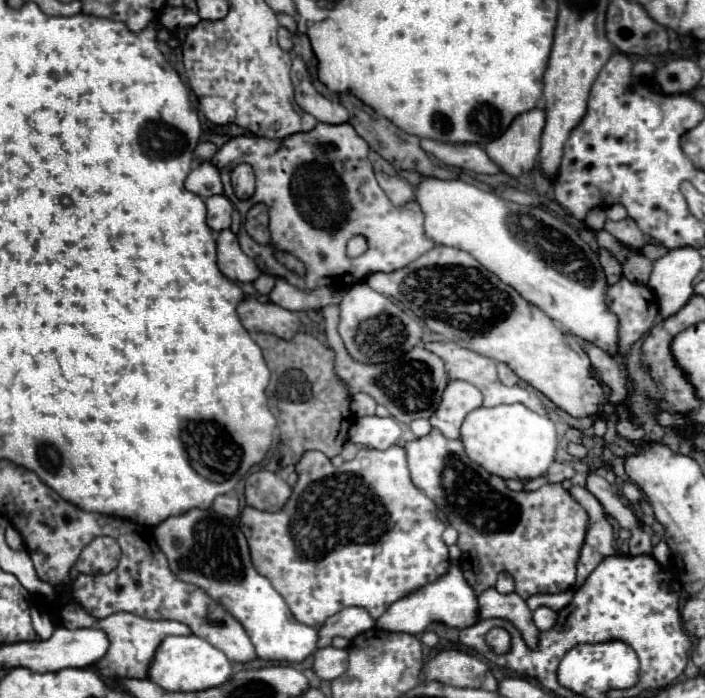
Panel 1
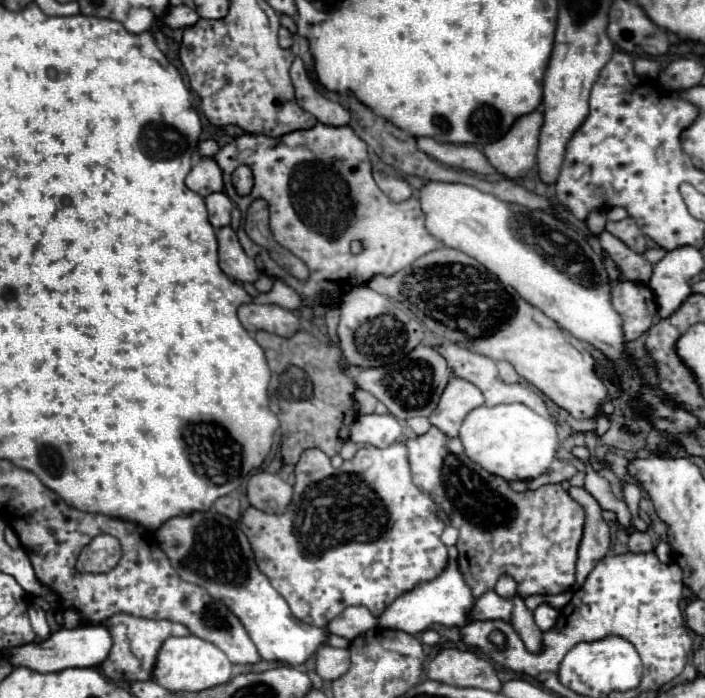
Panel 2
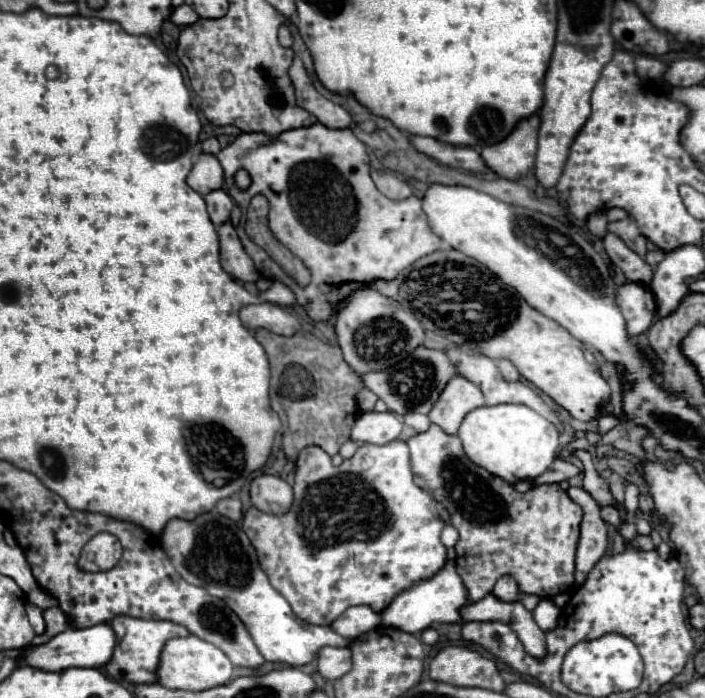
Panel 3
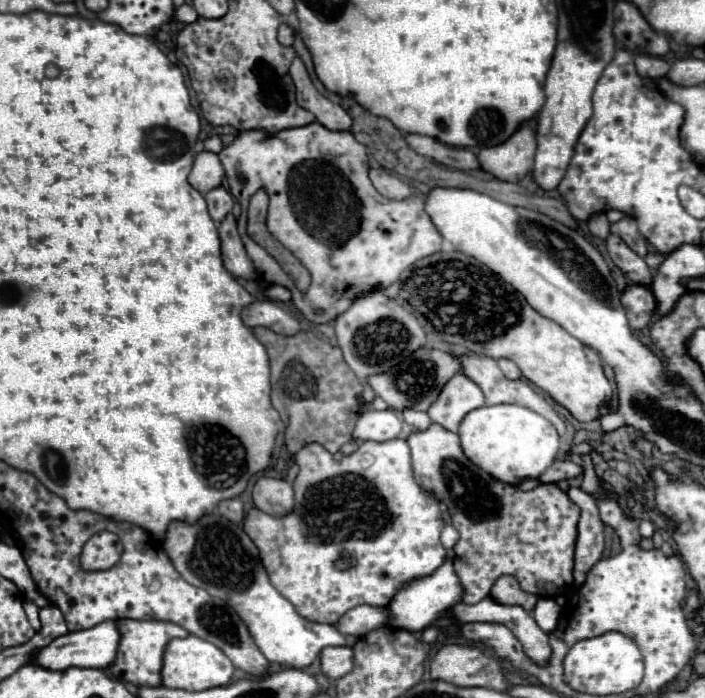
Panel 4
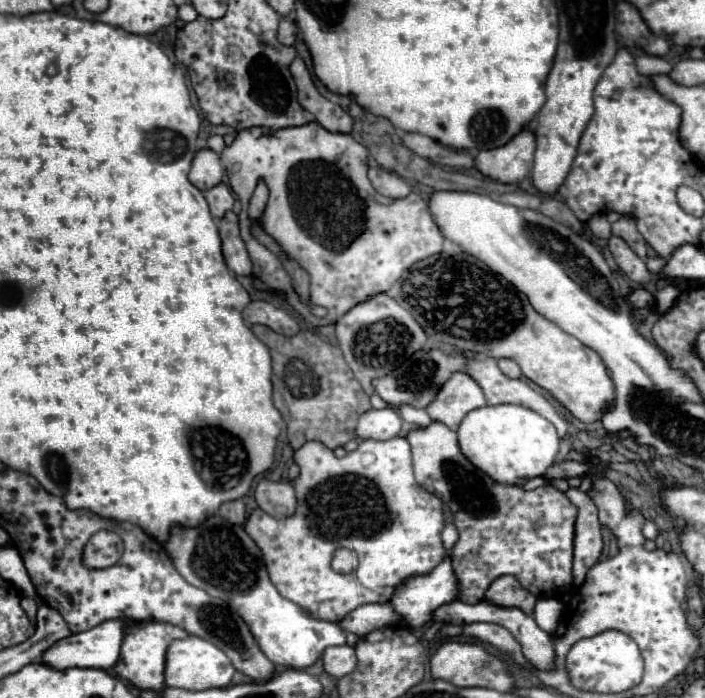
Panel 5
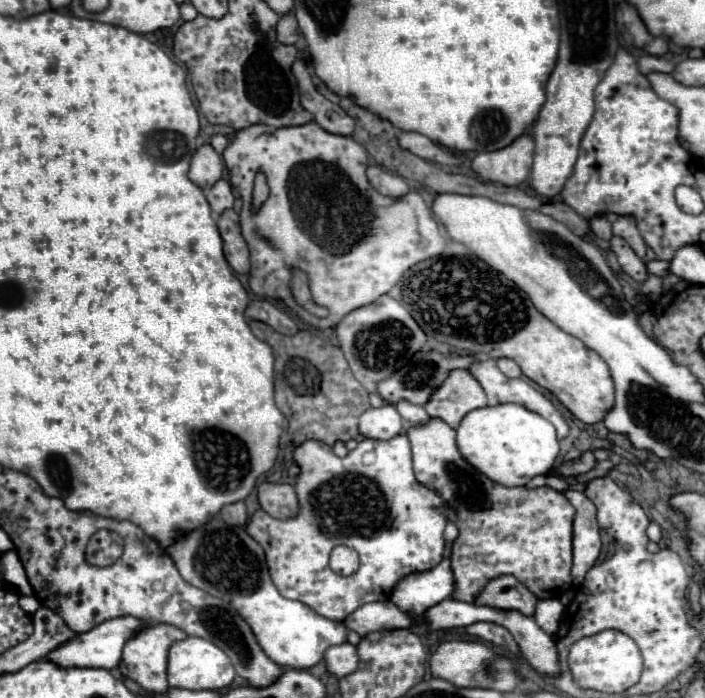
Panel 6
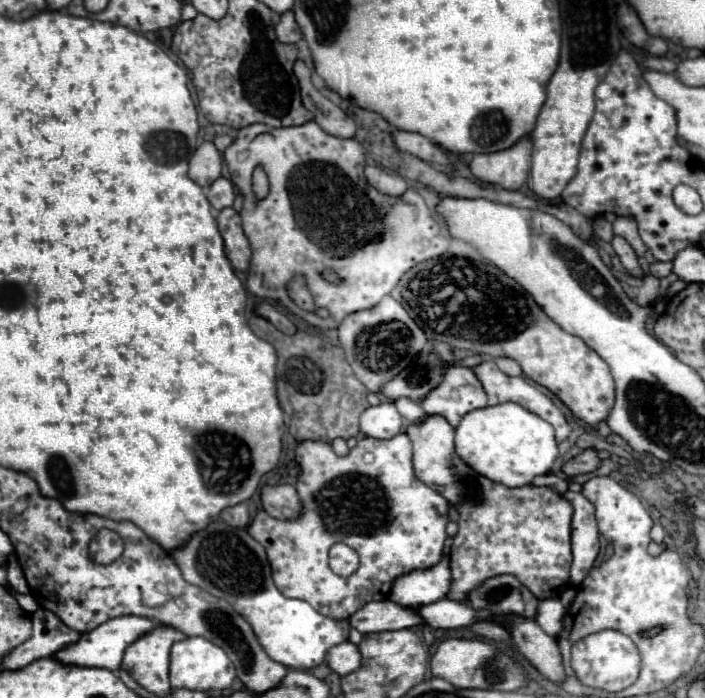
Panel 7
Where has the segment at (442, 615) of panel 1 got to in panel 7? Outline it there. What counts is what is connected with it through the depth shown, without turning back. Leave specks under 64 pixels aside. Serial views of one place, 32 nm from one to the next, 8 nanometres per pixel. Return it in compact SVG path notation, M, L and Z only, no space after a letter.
M444 556L436 566L426 570L412 570L394 580L390 590L390 600L396 604L404 604L406 608L418 608L422 604L432 604L442 600L448 594L450 584L450 564L448 556Z

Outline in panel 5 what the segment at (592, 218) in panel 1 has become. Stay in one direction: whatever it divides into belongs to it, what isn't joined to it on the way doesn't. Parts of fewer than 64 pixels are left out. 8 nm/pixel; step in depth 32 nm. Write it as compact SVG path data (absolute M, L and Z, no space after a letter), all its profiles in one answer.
M596 214L596 216L592 216L592 218L588 220L588 228L590 228L592 234L598 236L598 238L608 240L608 238L612 236L612 232L610 232L610 222L606 220L604 214Z

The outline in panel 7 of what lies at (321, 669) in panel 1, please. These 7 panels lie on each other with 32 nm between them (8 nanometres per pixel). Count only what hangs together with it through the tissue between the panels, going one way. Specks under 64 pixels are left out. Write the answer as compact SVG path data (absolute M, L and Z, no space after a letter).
M346 640L338 646L332 646L328 652L328 664L340 676L358 670L362 664L362 656L360 656L358 646L352 644L350 640Z

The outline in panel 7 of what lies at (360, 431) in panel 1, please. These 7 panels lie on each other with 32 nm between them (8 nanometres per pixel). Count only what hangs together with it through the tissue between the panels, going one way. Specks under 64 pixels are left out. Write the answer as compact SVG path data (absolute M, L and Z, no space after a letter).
M380 402L378 406L368 406L360 414L360 430L372 438L392 438L402 430L402 416L394 402Z

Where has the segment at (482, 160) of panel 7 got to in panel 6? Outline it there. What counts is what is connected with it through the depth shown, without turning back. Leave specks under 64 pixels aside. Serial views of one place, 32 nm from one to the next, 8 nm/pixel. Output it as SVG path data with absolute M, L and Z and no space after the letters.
M524 134L500 152L480 152L472 160L472 170L486 182L520 186L532 168L532 136Z

